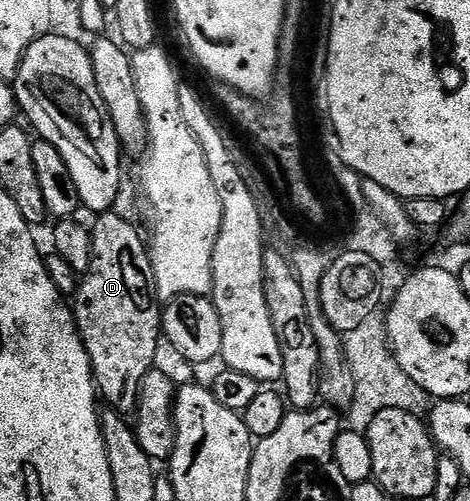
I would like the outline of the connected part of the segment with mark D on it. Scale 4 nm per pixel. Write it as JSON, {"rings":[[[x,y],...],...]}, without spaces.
{"rings":[[[118,211],[109,213],[99,213],[93,218],[94,225],[90,229],[90,238],[92,239],[92,263],[88,267],[88,271],[81,278],[80,284],[77,286],[76,292],[72,297],[72,312],[74,322],[78,325],[78,334],[82,336],[84,347],[90,356],[90,366],[94,372],[94,384],[100,394],[101,400],[105,402],[111,409],[115,409],[117,413],[130,415],[138,408],[138,392],[140,391],[140,383],[144,379],[144,375],[148,375],[148,371],[155,368],[158,357],[158,337],[163,336],[162,332],[162,309],[158,295],[154,291],[154,272],[152,271],[152,263],[150,262],[150,251],[147,242],[138,234],[138,229],[126,217],[121,217]]]}

